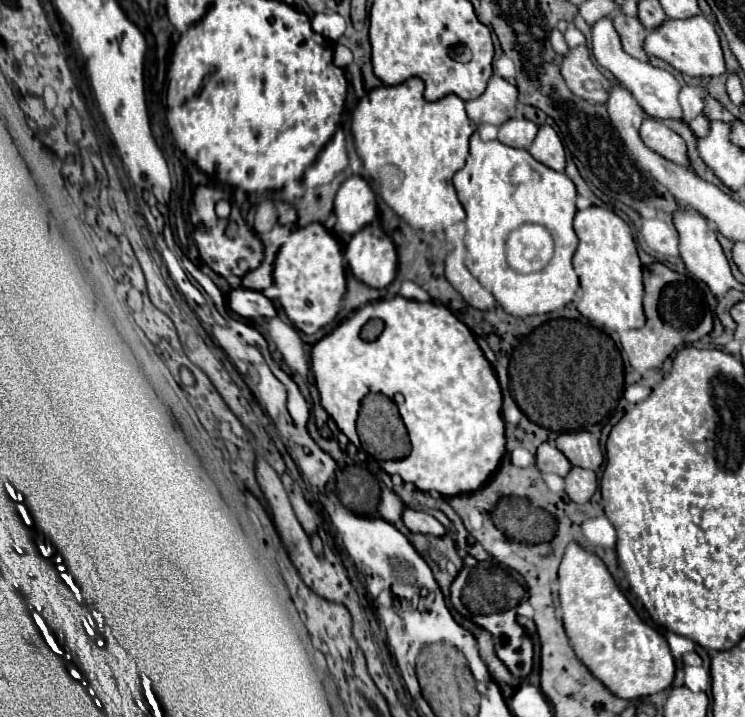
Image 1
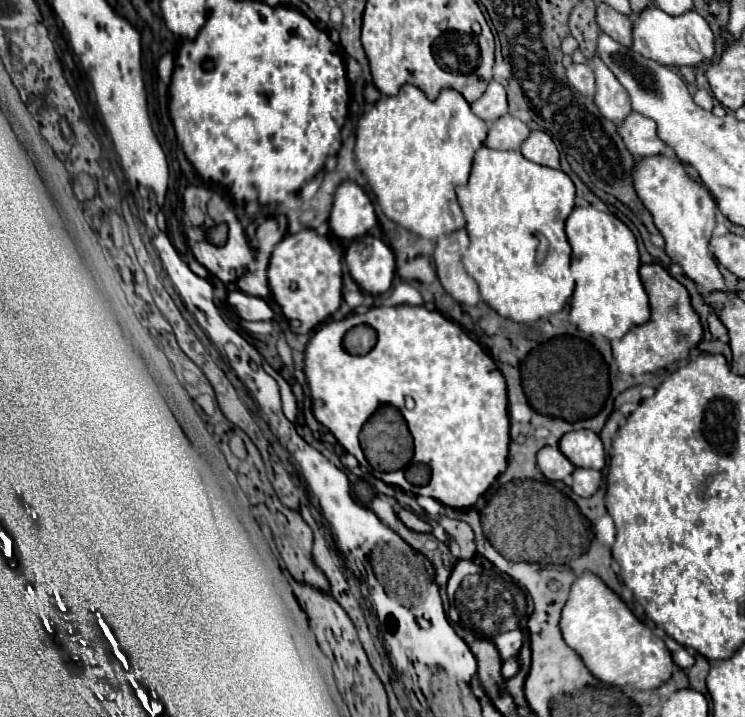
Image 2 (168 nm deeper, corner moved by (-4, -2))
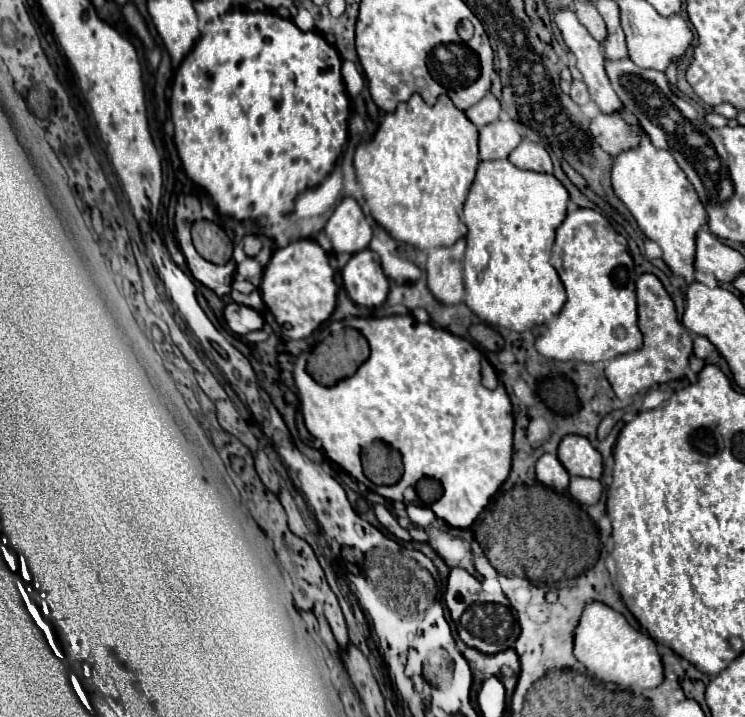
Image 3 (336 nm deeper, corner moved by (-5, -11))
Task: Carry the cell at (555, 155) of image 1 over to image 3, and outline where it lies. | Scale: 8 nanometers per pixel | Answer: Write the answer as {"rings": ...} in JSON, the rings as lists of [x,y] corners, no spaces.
{"rings":[[[522,140],[514,148],[514,152],[508,156],[508,160],[522,170],[534,170],[534,172],[546,172],[546,174],[552,174],[552,170],[554,170],[548,150],[542,148],[542,144],[530,144],[526,140]]]}

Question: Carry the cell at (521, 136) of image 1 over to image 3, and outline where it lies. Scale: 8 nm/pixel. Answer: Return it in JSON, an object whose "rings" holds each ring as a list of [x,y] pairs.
{"rings":[[[496,120],[480,128],[480,160],[498,160],[508,158],[508,154],[520,144],[522,136],[516,130],[512,120]]]}

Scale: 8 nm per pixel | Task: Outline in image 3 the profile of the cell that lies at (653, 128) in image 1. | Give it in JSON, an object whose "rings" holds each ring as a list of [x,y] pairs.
{"rings":[[[598,114],[590,124],[590,132],[594,140],[612,156],[638,148],[644,136],[644,130],[638,124],[628,124],[620,114]]]}

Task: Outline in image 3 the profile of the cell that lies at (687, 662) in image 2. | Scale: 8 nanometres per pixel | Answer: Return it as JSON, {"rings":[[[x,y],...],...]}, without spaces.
{"rings":[[[664,654],[662,656],[662,664],[664,664],[664,670],[666,672],[674,672],[674,674],[678,674],[678,676],[684,676],[686,672],[684,672],[684,668],[682,668],[682,664],[680,664],[680,658],[676,656],[676,654]]]}

